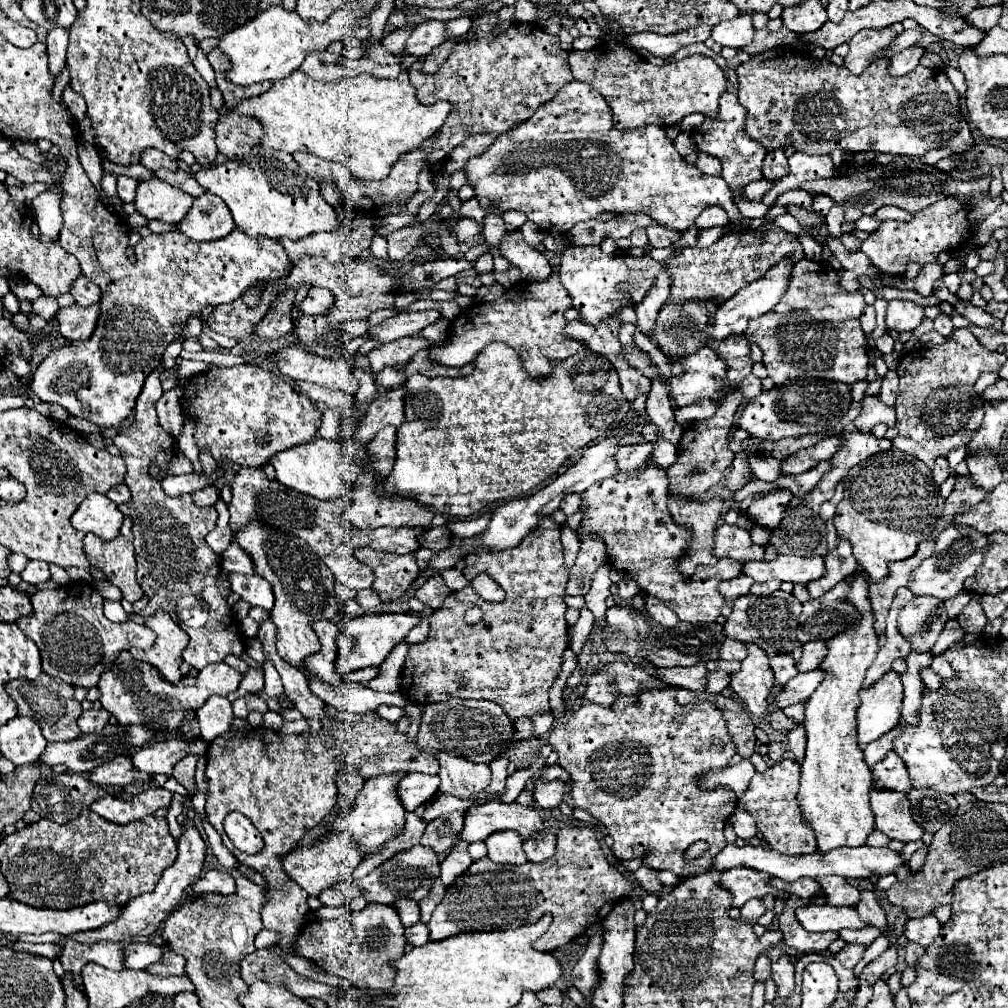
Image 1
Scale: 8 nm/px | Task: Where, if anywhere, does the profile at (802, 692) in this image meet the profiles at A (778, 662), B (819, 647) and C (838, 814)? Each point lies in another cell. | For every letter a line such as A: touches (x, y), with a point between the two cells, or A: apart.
A: touches (789, 680)
B: touches (808, 671)
C: touches (818, 685)

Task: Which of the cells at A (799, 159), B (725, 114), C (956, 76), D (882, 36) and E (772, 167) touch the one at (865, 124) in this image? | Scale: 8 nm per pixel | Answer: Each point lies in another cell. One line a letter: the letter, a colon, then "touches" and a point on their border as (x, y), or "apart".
A: touches (812, 154)
B: touches (744, 123)
C: touches (951, 82)
D: touches (862, 71)
E: touches (776, 149)

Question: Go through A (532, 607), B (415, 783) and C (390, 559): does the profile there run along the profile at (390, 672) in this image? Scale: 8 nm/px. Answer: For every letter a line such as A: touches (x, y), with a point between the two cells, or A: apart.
A: touches (402, 667)
B: apart
C: apart

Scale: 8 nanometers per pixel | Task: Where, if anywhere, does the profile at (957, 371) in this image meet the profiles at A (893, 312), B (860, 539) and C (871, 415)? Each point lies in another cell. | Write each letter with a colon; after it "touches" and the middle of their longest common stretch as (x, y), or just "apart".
A: apart
B: touches (912, 456)
C: touches (895, 415)

